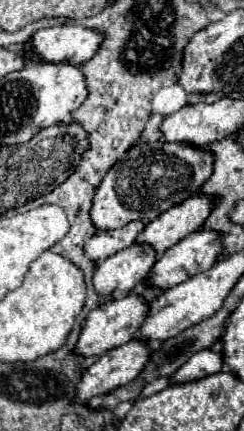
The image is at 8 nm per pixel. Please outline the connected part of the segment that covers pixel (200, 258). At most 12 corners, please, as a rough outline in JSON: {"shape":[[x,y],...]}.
{"shape":[[199,229],[157,259],[149,283],[171,289],[211,269],[221,235]]}

